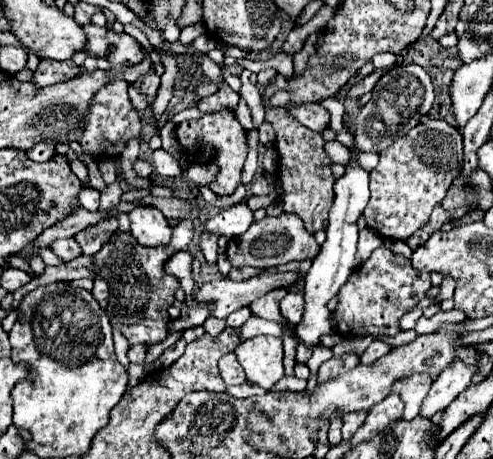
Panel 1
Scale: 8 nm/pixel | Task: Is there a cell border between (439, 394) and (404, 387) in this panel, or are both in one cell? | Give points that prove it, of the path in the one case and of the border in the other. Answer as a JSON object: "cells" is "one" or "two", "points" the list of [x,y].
{"cells":"two","points":[[419,416],[419,410],[422,406],[422,401],[430,392],[433,382]]}

